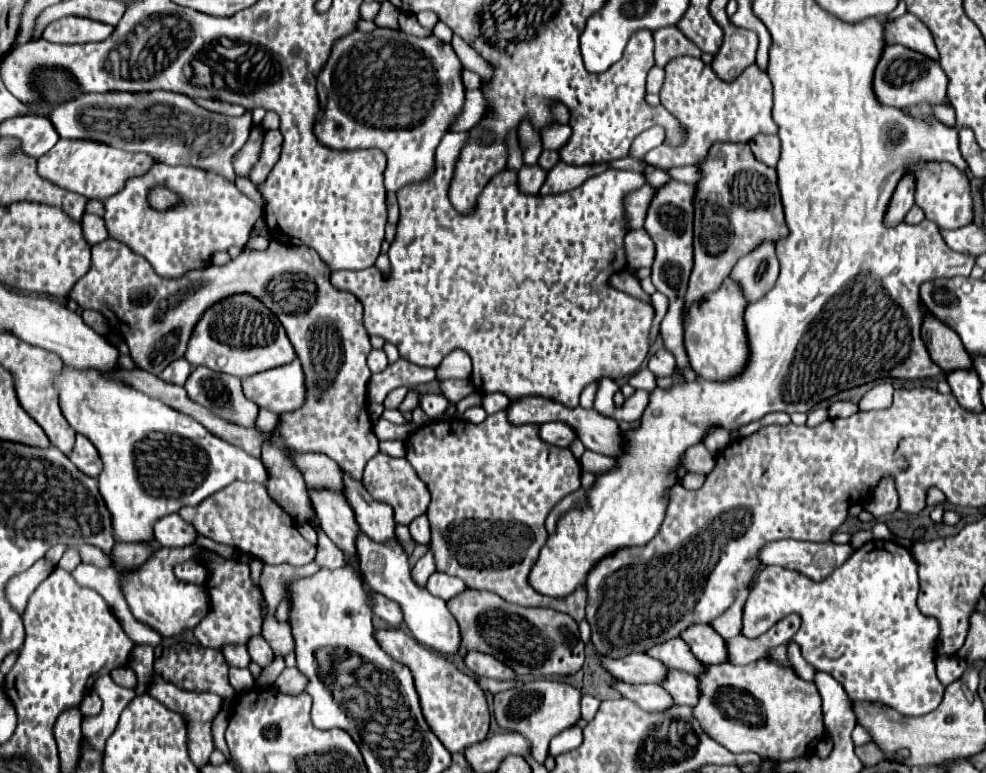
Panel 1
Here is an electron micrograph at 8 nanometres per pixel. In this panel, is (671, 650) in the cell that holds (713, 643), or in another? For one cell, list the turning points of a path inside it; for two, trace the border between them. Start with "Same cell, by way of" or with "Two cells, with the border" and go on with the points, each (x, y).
Two cells, with the border (680, 638), (684, 639), (689, 645), (694, 657), (707, 666)

